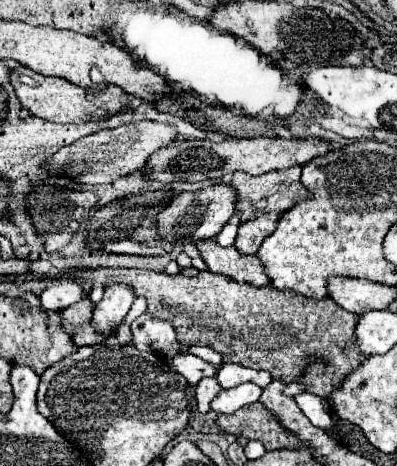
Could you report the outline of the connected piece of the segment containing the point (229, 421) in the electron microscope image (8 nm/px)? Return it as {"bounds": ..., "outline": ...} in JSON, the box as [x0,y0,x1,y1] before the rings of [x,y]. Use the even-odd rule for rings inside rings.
{"bounds":[217,402,303,450],"outline":[[[261,402],[243,406],[233,414],[221,414],[217,418],[217,426],[233,436],[259,440],[263,442],[265,450],[303,446],[295,438],[289,438],[289,434],[283,434],[283,428],[277,424],[277,420],[271,414],[267,414]]]}

